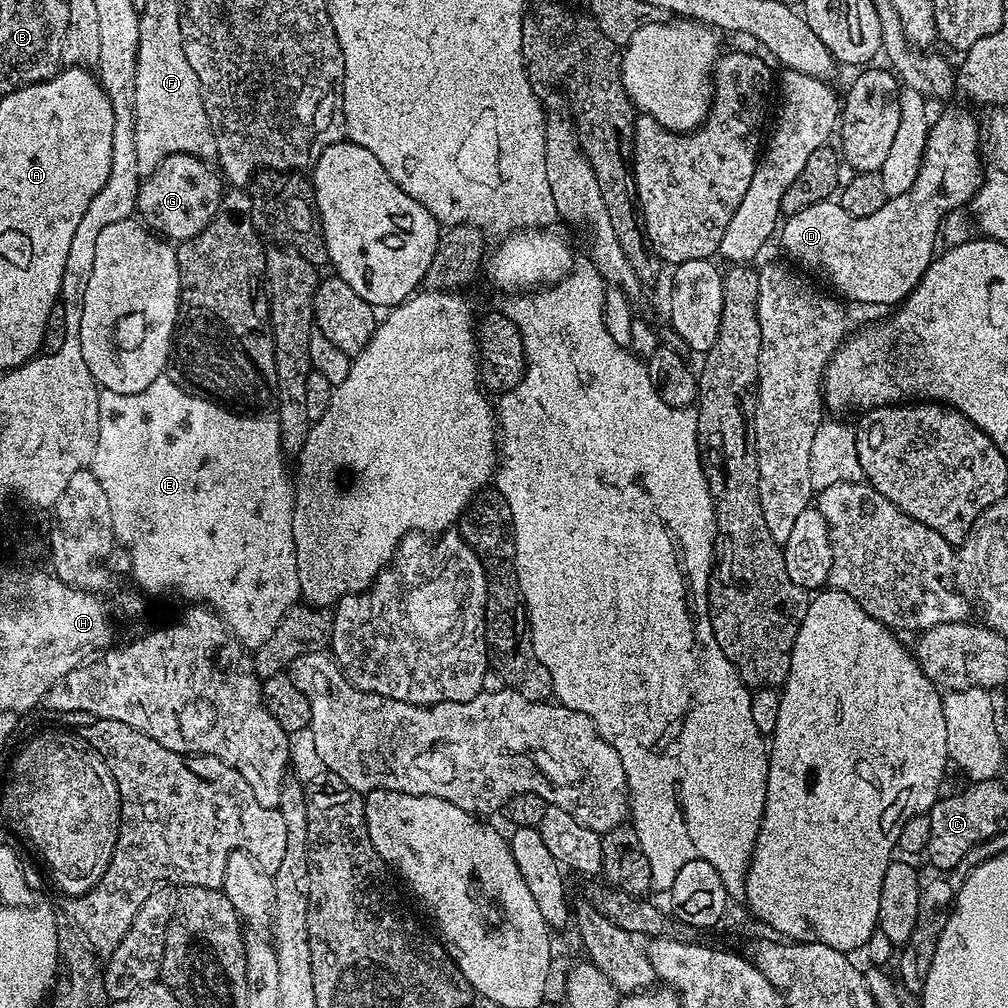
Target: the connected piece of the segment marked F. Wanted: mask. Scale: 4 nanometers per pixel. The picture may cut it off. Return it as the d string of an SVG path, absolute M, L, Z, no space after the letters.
M174 36L174 46L176 50L172 52L138 52L136 59L136 77L134 78L136 149L138 150L138 166L144 174L153 172L167 156L198 156L202 160L211 161L216 154L214 134L206 118L198 74L194 74L190 62L186 62L186 50L182 46L182 40L176 40L176 36Z

